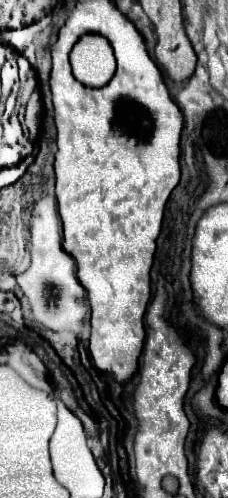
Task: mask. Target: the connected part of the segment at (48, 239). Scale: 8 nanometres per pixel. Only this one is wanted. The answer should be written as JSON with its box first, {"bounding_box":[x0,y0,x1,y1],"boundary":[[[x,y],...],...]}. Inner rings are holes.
{"bounding_box":[16,196,88,334],"boundary":[[[44,196],[36,202],[30,220],[30,268],[16,276],[22,294],[28,298],[34,320],[54,332],[80,334],[88,314],[88,298],[76,276],[76,262],[62,248],[62,226],[54,196]]]}

